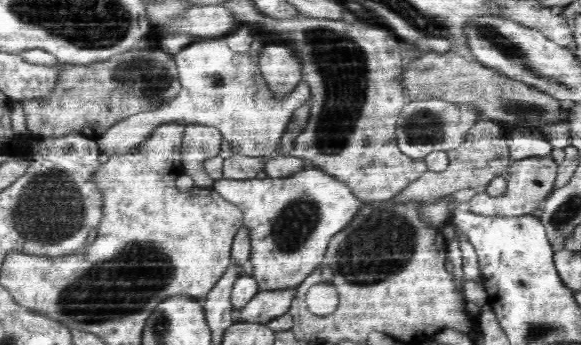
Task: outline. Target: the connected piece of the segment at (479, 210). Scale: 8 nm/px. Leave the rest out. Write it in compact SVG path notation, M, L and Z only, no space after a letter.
M549 155L530 157L513 161L503 175L506 179L506 192L500 196L490 196L484 190L468 201L468 210L484 216L523 216L537 209L539 203L554 190L559 164Z

